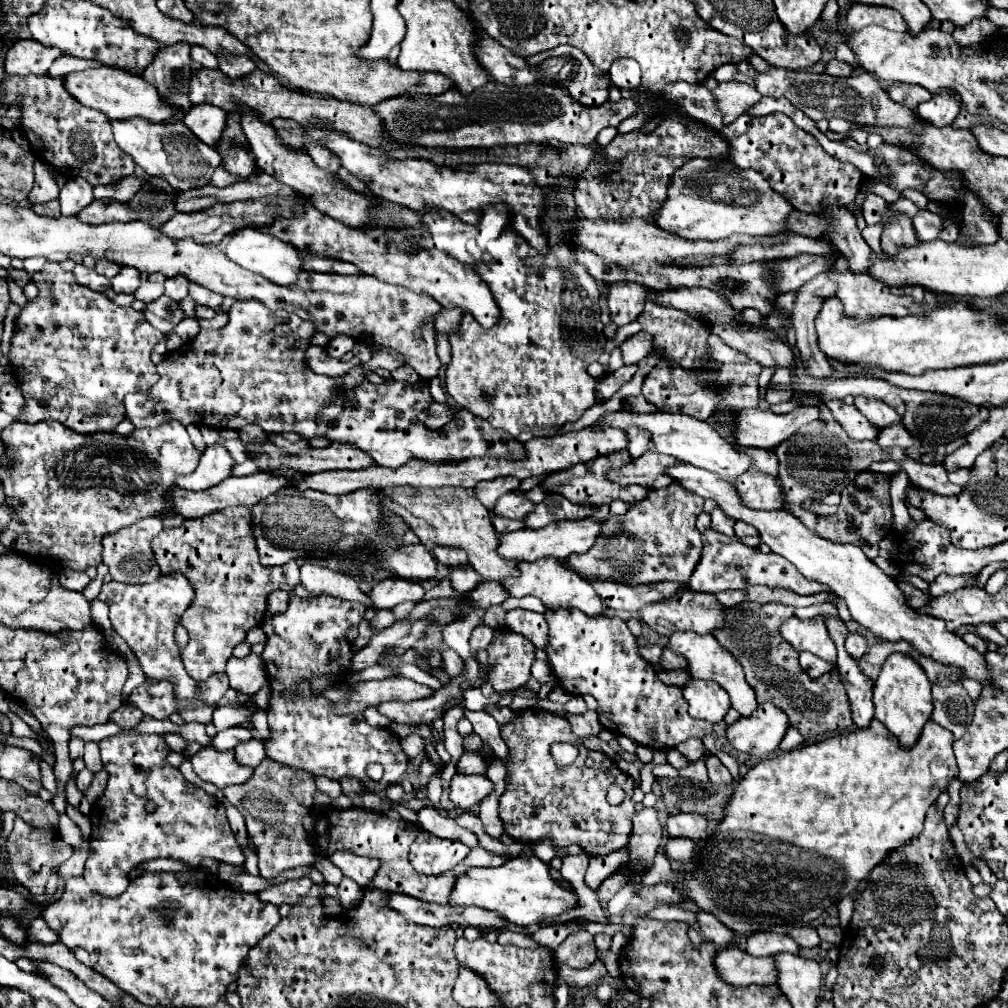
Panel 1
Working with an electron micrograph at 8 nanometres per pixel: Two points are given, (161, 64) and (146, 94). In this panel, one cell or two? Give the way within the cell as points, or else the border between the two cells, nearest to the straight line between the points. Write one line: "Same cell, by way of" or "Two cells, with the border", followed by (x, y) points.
Two cells, with the border (141, 76), (148, 83), (154, 84), (159, 88), (160, 95), (167, 102), (182, 108), (182, 112), (179, 115), (168, 119), (167, 122)

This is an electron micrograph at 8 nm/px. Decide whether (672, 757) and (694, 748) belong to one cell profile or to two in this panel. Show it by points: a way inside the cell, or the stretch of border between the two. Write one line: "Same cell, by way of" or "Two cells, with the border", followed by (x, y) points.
Two cells, with the border (676, 748), (682, 755), (684, 755), (684, 757), (686, 757), (686, 759), (688, 759), (689, 762)

